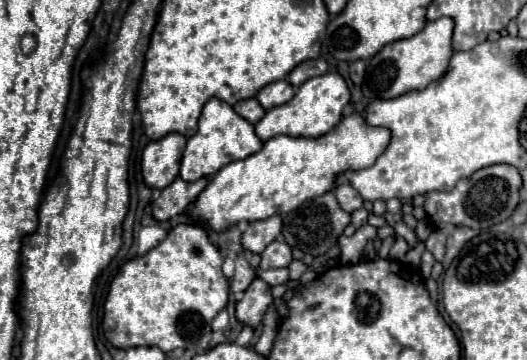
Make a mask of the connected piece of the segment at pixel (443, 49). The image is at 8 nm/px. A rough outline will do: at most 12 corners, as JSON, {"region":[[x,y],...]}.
{"region":[[453,20],[427,22],[367,60],[375,98],[423,90],[445,74]]}

